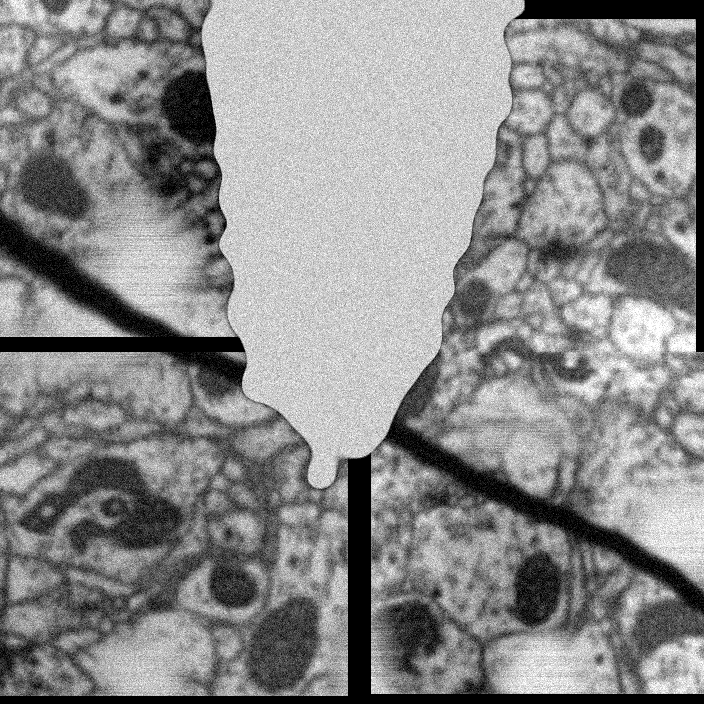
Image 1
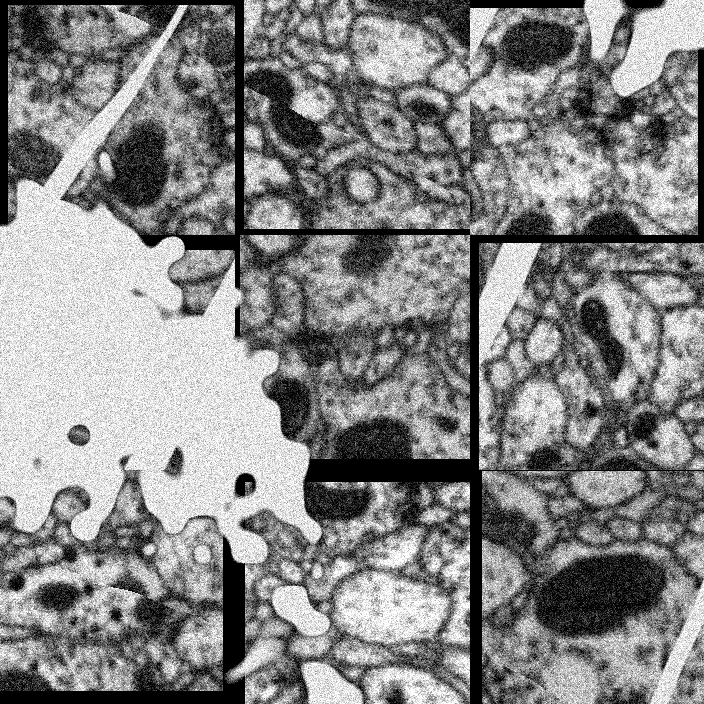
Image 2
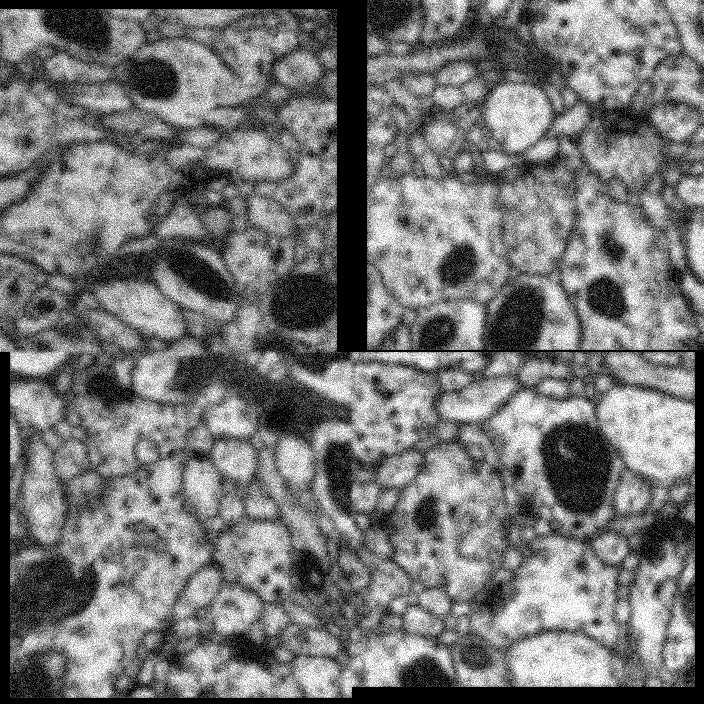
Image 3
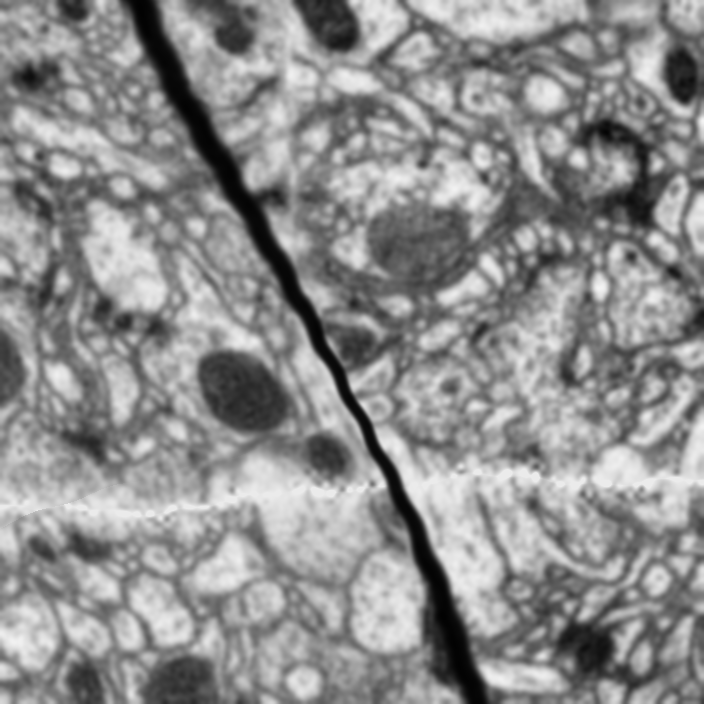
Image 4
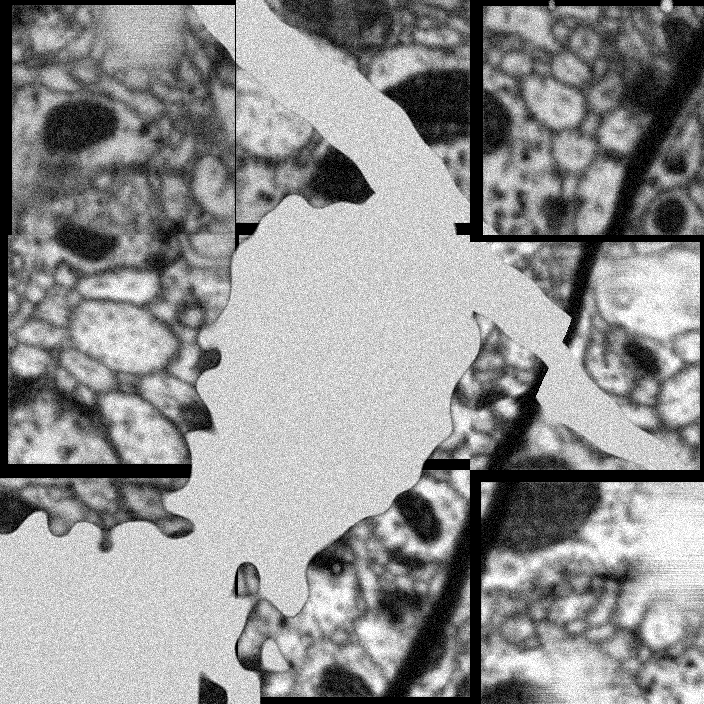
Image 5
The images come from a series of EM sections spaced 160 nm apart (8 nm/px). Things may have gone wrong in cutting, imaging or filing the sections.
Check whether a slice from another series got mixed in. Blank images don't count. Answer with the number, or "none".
4

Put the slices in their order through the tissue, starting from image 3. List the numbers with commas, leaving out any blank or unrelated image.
3, 1, 2, 5

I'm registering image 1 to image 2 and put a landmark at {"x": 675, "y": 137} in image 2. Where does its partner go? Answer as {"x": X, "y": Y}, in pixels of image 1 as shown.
{"x": 478, "y": 526}

